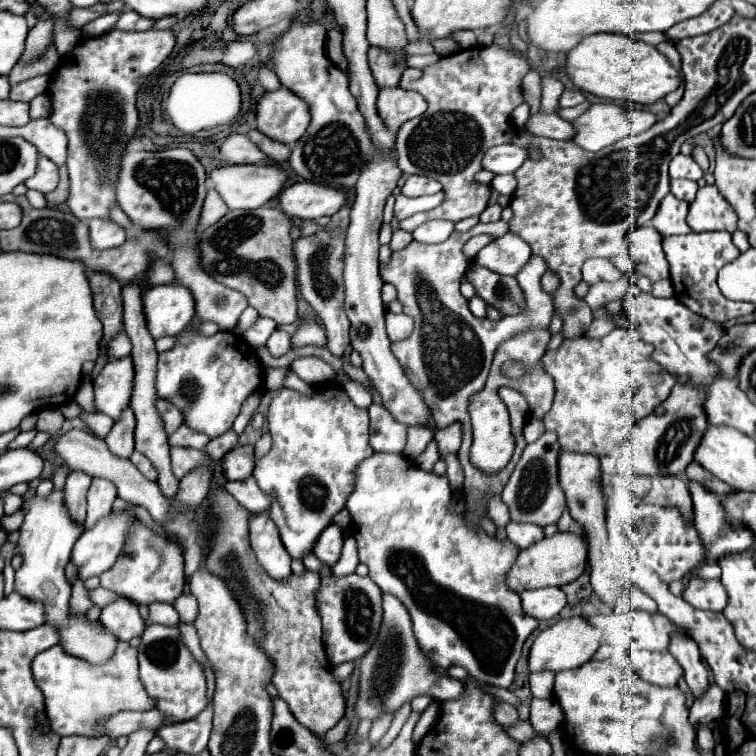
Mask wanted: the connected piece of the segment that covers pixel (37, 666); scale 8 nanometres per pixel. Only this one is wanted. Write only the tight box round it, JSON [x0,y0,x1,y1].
[33,641,155,737]

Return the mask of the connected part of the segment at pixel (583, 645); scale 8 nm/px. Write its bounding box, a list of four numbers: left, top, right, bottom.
[529,617,601,673]

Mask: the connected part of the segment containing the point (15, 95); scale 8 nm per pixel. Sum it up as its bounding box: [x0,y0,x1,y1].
[9,75,49,101]

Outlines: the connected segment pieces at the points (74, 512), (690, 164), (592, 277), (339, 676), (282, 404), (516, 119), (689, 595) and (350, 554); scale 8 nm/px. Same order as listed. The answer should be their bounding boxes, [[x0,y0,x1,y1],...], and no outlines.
[[65,471,93,523],[669,155,703,181],[583,259,621,285],[333,661,353,683],[253,381,373,559],[511,103,529,127],[685,579,727,611],[333,537,359,577]]

